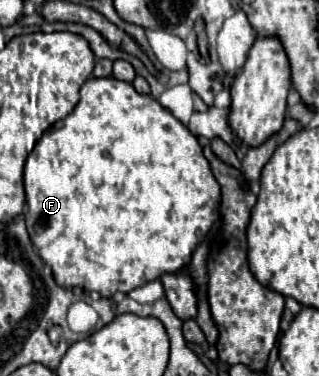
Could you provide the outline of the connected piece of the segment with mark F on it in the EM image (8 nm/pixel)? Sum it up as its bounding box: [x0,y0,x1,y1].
[25,76,221,298]

